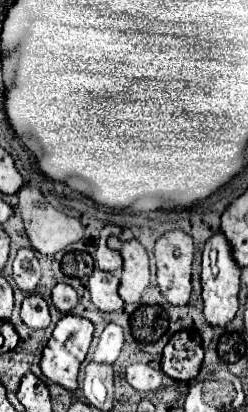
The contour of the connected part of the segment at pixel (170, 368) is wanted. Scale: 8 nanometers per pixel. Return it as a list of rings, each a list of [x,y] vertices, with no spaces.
[[[181,330],[165,346],[160,366],[171,378],[187,382],[199,374],[204,350],[197,330]]]

